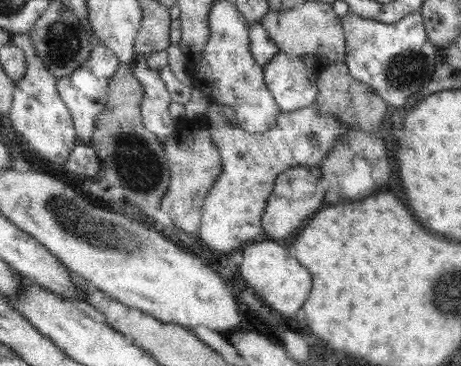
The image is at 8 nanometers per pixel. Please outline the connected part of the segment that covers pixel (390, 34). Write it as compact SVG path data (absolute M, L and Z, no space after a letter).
M349 11L345 16L340 17L340 25L343 30L345 48L345 60L342 67L346 68L350 79L369 85L387 103L387 106L406 108L413 94L429 82L440 51L440 48L428 41L419 12L405 15L397 22L383 24L381 21L366 19Z

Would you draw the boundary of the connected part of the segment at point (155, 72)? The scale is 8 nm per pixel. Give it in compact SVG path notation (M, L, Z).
M139 53L135 57L130 67L145 88L142 102L145 127L155 133L161 139L161 143L167 144L167 139L171 138L178 124L171 118L171 110L169 110L173 102L172 94L161 77L160 70L149 67L147 62L150 56Z

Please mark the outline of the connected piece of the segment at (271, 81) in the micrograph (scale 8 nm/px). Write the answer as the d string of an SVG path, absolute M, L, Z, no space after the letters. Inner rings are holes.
M278 51L263 67L263 80L278 109L294 111L314 104L316 66L297 55Z

